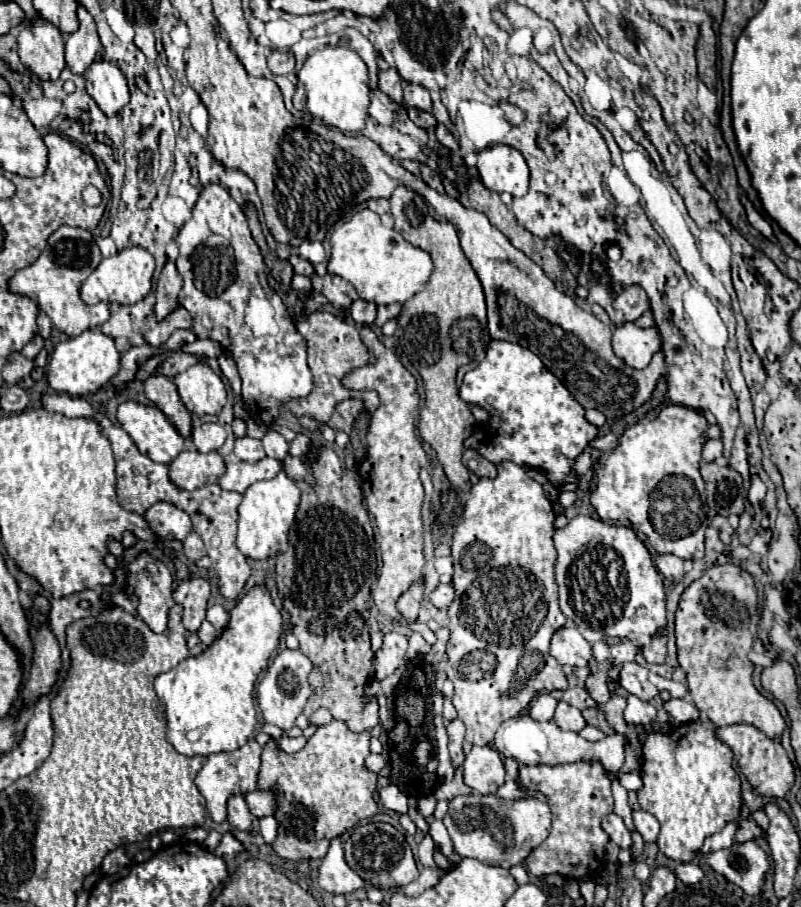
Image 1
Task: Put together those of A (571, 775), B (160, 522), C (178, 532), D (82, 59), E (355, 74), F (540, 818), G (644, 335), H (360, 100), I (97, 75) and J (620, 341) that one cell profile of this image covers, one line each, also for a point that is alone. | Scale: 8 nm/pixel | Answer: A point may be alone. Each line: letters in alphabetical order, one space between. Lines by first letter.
A
B C
D
E H
F
G J
I

